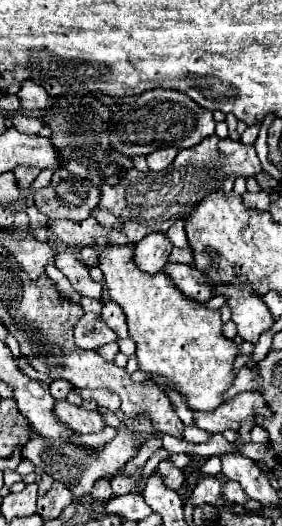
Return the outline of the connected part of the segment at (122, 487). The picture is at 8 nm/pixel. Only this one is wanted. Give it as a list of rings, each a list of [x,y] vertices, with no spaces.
[[[138,470],[134,476],[114,476],[112,478],[112,492],[116,496],[132,492],[134,490],[134,482],[136,482],[136,478],[140,478],[140,474],[142,474],[142,470]]]

